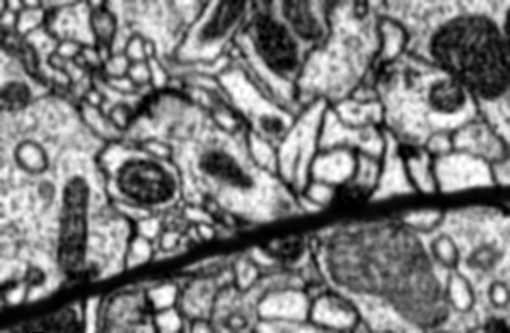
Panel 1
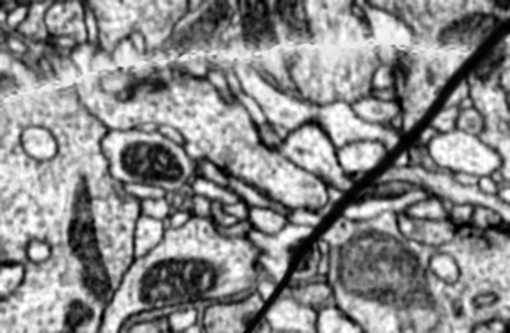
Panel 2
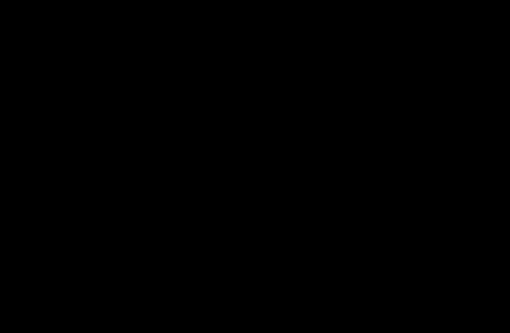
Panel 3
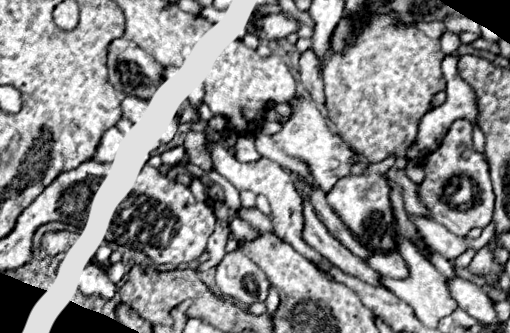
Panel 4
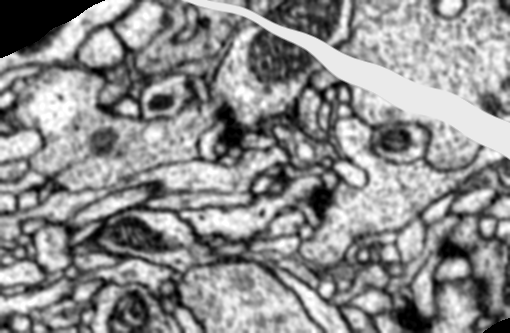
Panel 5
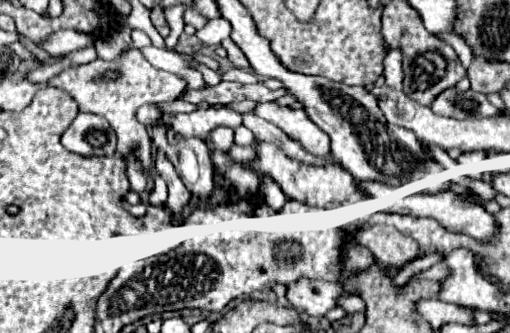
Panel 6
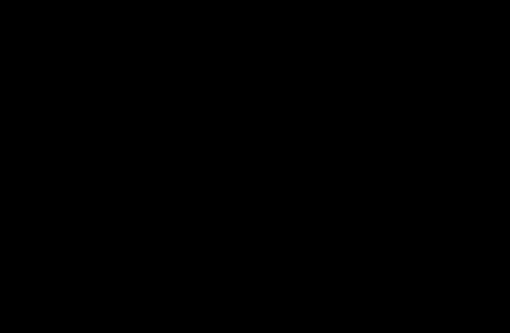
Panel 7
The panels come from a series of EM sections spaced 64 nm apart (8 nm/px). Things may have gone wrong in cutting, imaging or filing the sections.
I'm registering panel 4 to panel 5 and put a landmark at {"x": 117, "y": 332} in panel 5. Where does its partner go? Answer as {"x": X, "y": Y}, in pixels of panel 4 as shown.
{"x": 478, "y": 189}

